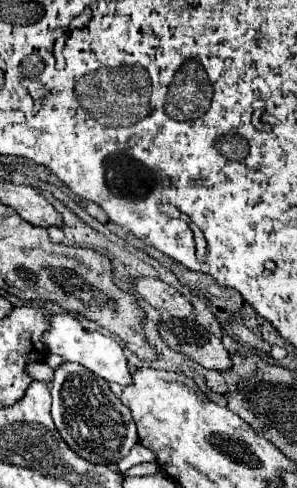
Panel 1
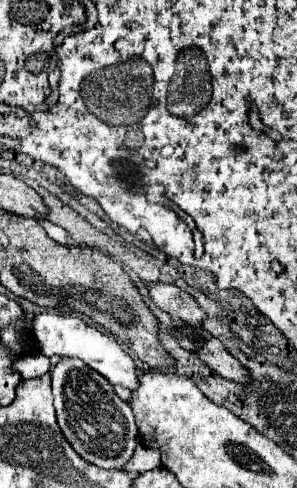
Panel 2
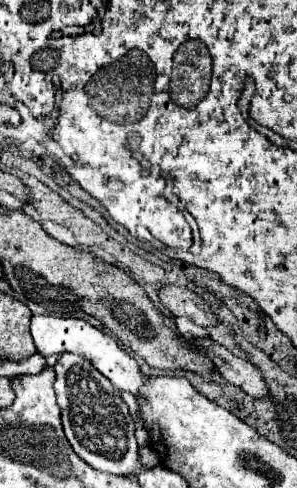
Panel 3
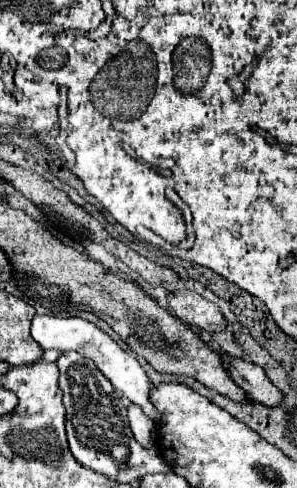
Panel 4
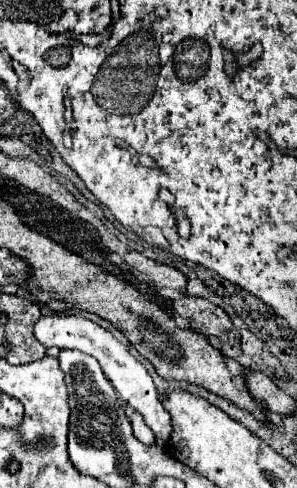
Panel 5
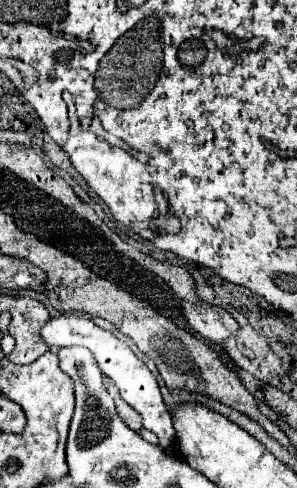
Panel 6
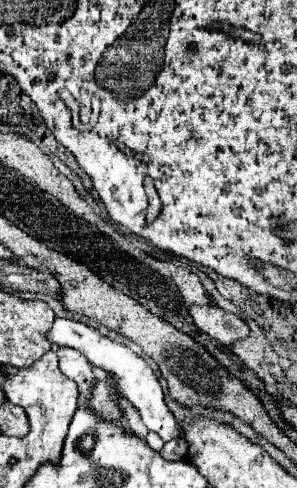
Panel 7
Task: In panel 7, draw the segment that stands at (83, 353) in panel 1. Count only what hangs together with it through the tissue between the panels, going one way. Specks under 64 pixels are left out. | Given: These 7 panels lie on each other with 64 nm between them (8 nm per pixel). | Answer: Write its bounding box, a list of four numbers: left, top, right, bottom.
[48,318,180,442]

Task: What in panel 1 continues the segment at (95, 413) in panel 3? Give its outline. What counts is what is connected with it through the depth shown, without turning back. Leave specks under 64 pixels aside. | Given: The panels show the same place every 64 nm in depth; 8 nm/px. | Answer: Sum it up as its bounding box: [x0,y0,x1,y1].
[52,362,138,464]

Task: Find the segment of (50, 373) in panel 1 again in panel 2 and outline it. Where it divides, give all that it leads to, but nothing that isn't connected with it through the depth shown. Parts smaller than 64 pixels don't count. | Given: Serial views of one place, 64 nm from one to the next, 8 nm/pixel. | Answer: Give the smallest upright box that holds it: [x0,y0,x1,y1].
[16,354,50,378]

